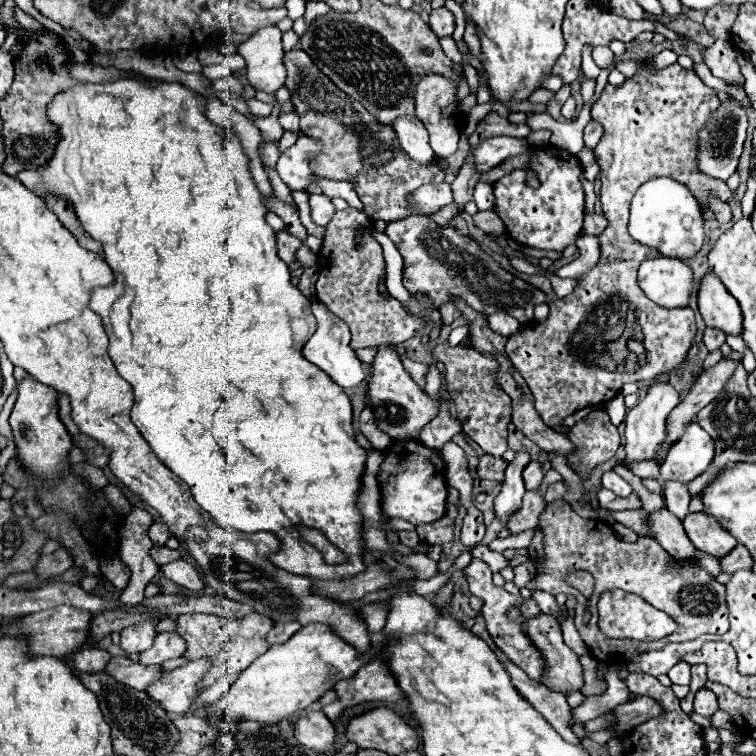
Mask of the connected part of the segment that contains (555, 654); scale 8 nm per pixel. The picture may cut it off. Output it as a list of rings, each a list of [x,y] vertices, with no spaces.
[[[540,612],[536,618],[530,618],[530,620],[522,622],[522,632],[532,640],[534,648],[542,654],[542,658],[546,662],[544,664],[544,674],[540,678],[540,682],[546,688],[550,688],[554,692],[560,692],[564,696],[568,696],[570,692],[582,690],[582,686],[584,686],[584,672],[582,672],[580,658],[566,646],[564,638],[562,638],[560,624],[558,624],[558,620],[554,620],[554,616]]]

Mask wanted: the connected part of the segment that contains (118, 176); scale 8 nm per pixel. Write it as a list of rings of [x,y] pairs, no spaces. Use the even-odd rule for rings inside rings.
[[[136,74],[124,76],[120,80],[108,84],[76,84],[66,92],[60,92],[52,98],[46,108],[48,122],[56,126],[58,142],[54,148],[54,156],[36,170],[18,172],[18,180],[32,190],[34,194],[46,198],[56,196],[60,200],[68,200],[74,214],[78,216],[82,228],[104,246],[104,260],[114,270],[116,282],[108,288],[96,288],[92,292],[90,308],[102,316],[104,330],[110,338],[108,354],[118,370],[118,374],[132,384],[134,388],[134,408],[132,422],[152,446],[154,454],[176,474],[180,476],[194,500],[216,520],[222,528],[242,530],[242,532],[258,532],[268,530],[274,532],[282,546],[278,554],[272,554],[270,560],[292,574],[306,574],[310,578],[322,580],[340,580],[362,572],[366,566],[360,558],[362,552],[362,514],[356,508],[356,496],[360,490],[360,476],[364,472],[366,450],[360,448],[354,440],[352,428],[352,404],[348,396],[342,392],[338,384],[332,384],[320,368],[308,364],[302,356],[302,346],[316,330],[316,318],[310,312],[310,300],[292,286],[290,270],[284,260],[278,256],[276,232],[266,222],[268,208],[262,202],[262,194],[256,188],[256,182],[250,172],[250,158],[246,156],[242,142],[232,136],[226,128],[210,122],[204,114],[206,98],[196,94],[194,90],[176,84],[176,82],[148,82],[138,78]],[[112,88],[120,90],[120,94],[112,94]],[[296,526],[318,528],[326,534],[326,538],[348,554],[348,564],[330,566],[324,562],[320,552],[304,542],[296,530]]]

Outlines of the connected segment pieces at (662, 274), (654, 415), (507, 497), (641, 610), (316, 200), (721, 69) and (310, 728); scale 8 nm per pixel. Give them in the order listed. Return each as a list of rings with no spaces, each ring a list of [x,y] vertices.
[[[666,256],[642,262],[638,270],[638,286],[662,308],[684,308],[694,288],[694,272],[682,260]]]
[[[654,384],[646,398],[642,402],[638,402],[626,416],[626,444],[624,444],[624,464],[636,464],[636,462],[644,462],[644,460],[656,460],[658,458],[658,450],[664,444],[666,438],[666,418],[672,412],[672,408],[680,402],[678,392],[670,386],[670,384]]]
[[[516,452],[516,460],[512,460],[506,468],[506,478],[502,482],[500,494],[494,500],[494,514],[500,524],[508,524],[510,518],[520,510],[522,506],[522,496],[526,494],[524,480],[522,480],[522,470],[530,462],[530,452]]]
[[[608,590],[600,596],[598,612],[598,626],[610,638],[660,640],[660,610],[638,594]]]
[[[310,194],[310,208],[312,208],[312,220],[318,226],[328,226],[328,222],[336,214],[336,208],[326,194]]]
[[[716,40],[712,48],[706,48],[704,62],[712,70],[714,76],[728,80],[732,84],[744,86],[744,76],[740,72],[740,66],[736,62],[736,46],[730,40]]]
[[[308,712],[294,722],[296,740],[316,752],[330,752],[336,740],[334,724],[322,712]]]

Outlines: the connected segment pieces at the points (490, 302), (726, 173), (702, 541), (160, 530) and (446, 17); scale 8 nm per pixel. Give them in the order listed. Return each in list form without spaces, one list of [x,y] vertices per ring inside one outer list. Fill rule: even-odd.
[[[408,216],[400,222],[388,222],[386,234],[404,258],[402,280],[408,292],[424,292],[434,300],[436,306],[460,296],[478,312],[488,316],[506,312],[522,324],[530,324],[534,320],[534,306],[546,302],[546,294],[540,288],[504,270],[470,236],[464,236],[450,226],[442,228],[426,216]]]
[[[726,100],[722,102],[722,108],[708,120],[706,128],[700,132],[700,156],[698,156],[698,166],[702,172],[706,172],[712,178],[720,178],[720,180],[728,180],[732,176],[732,172],[738,166],[738,158],[742,152],[742,144],[746,138],[746,126],[748,126],[748,116],[742,108],[742,104],[736,100]],[[728,120],[732,120],[732,132],[730,132],[730,124]]]
[[[704,512],[688,514],[682,520],[682,526],[698,552],[704,552],[716,558],[726,556],[738,544],[734,536],[730,536],[724,528],[716,524],[716,520],[712,520]]]
[[[154,522],[154,524],[150,526],[150,530],[148,530],[148,536],[150,536],[150,540],[152,540],[156,546],[160,546],[160,544],[166,544],[166,540],[170,538],[170,532],[168,532],[168,528],[166,528],[162,522]]]
[[[442,6],[442,8],[436,8],[430,12],[430,28],[434,30],[436,36],[444,38],[444,36],[452,36],[454,32],[454,14]]]

